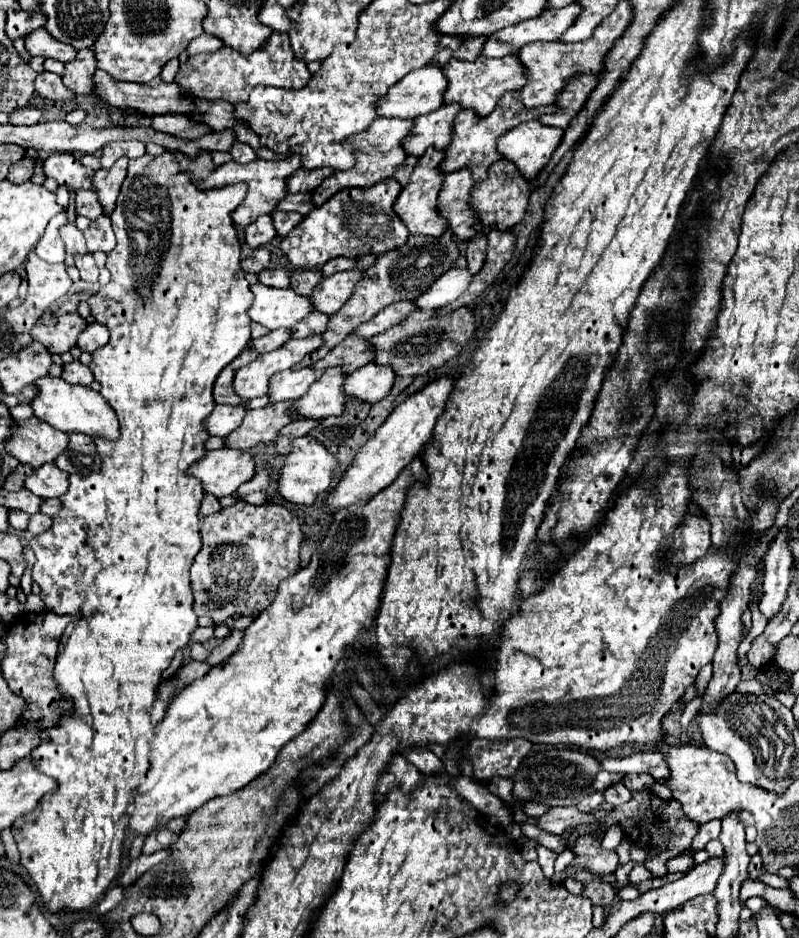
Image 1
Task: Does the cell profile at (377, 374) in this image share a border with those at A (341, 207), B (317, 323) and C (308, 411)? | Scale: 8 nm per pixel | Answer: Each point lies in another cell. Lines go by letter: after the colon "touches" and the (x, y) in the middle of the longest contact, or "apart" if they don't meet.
A: apart
B: apart
C: touches (343, 387)

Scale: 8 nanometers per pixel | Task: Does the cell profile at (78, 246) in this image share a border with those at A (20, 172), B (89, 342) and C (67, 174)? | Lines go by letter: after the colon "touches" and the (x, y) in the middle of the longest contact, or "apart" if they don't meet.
A: apart
B: apart
C: apart

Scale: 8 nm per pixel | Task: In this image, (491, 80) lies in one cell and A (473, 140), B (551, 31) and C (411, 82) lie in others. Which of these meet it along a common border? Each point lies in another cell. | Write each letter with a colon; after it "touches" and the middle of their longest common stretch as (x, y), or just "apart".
A: touches (495, 105)
B: touches (499, 57)
C: touches (447, 84)

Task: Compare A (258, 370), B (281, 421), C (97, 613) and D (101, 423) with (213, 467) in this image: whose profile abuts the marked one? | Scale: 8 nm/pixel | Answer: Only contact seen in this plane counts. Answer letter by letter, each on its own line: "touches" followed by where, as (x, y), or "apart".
A: apart
B: touches (235, 448)
C: touches (196, 476)
D: apart

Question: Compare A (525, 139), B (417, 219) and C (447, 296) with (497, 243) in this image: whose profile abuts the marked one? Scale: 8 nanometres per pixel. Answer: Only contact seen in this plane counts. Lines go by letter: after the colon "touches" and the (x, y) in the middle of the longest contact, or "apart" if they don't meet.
A: apart
B: apart
C: touches (471, 282)

